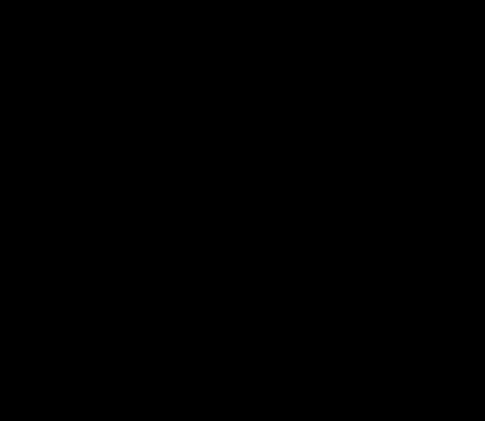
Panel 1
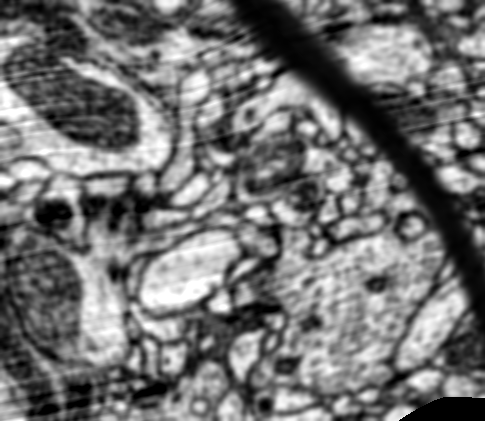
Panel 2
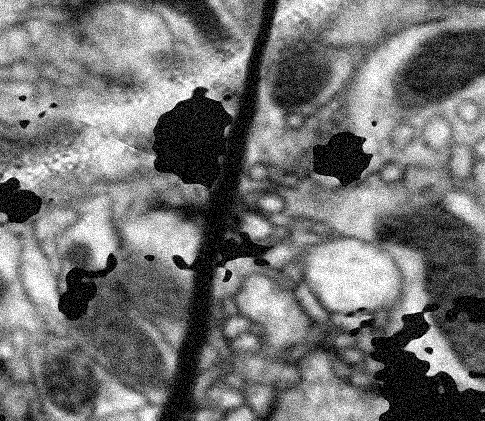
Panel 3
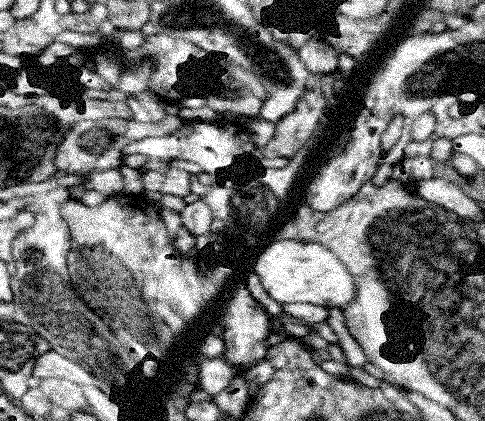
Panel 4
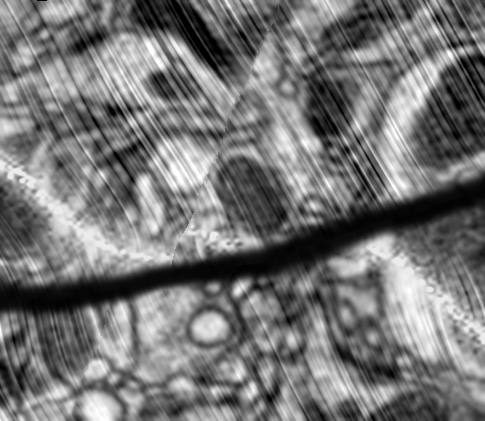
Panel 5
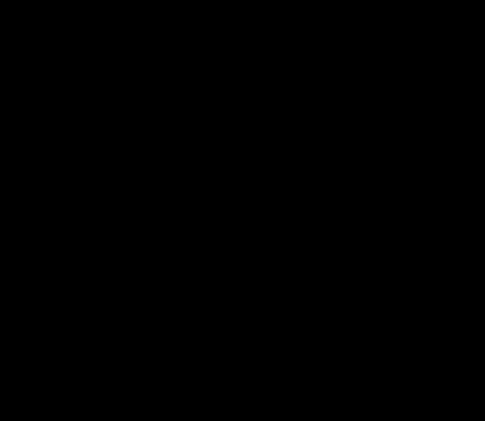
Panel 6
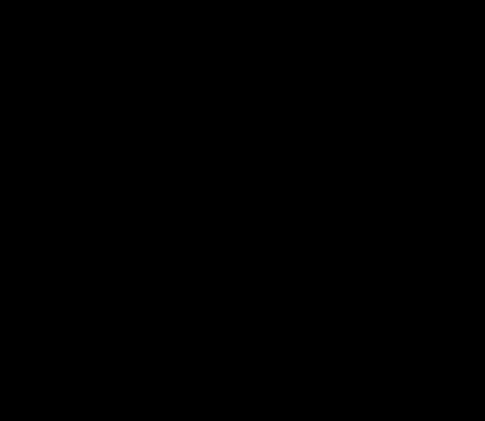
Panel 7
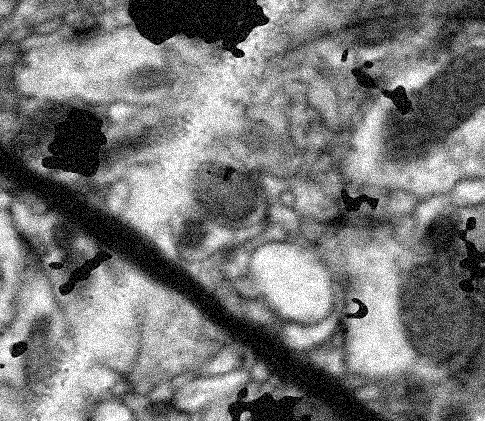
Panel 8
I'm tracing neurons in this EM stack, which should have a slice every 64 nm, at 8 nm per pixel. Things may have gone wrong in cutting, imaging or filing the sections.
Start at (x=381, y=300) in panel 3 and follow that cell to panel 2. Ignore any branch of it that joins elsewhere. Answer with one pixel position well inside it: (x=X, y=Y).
(x=186, y=273)

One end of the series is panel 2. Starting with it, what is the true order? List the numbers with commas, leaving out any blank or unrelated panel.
2, 8, 5, 3, 4

